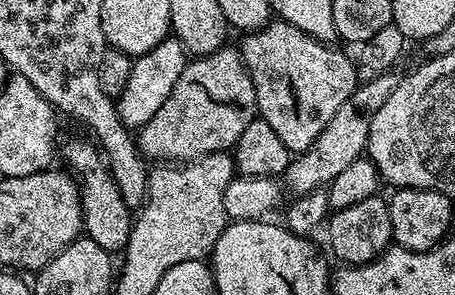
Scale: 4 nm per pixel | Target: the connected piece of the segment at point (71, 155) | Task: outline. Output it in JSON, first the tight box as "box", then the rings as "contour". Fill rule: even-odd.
{"box":[63,141,135,252],"contour":[[[92,141],[89,142],[69,142],[66,146],[64,143],[63,146],[63,154],[65,150],[65,158],[69,161],[68,169],[79,176],[81,224],[84,233],[91,240],[95,240],[99,248],[110,252],[116,252],[116,250],[121,252],[124,251],[133,231],[135,214],[123,200],[100,149]]]}

